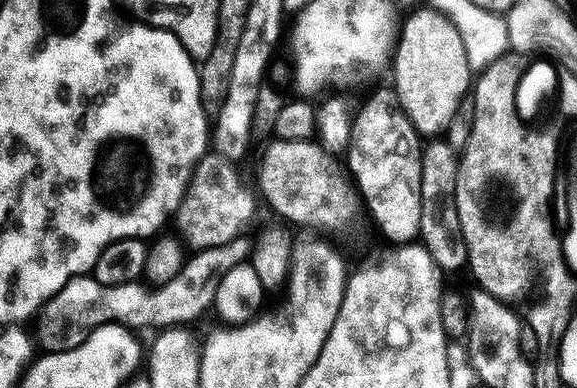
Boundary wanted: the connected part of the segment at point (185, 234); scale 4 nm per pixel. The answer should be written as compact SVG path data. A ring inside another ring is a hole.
M208 153L202 155L191 168L191 177L187 180L187 189L179 208L175 210L173 224L179 230L178 238L188 248L191 246L192 252L225 245L225 241L240 238L244 234L243 226L251 219L255 203L249 194L239 188L237 175L231 167L234 166L222 156Z

